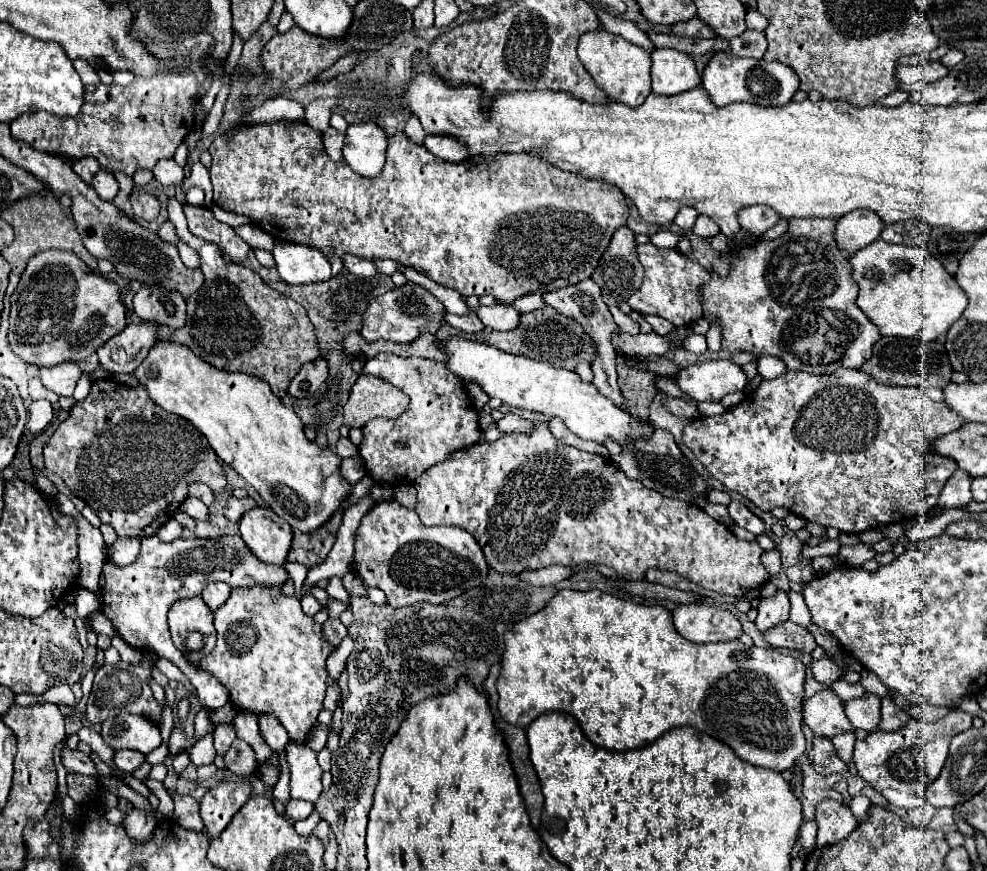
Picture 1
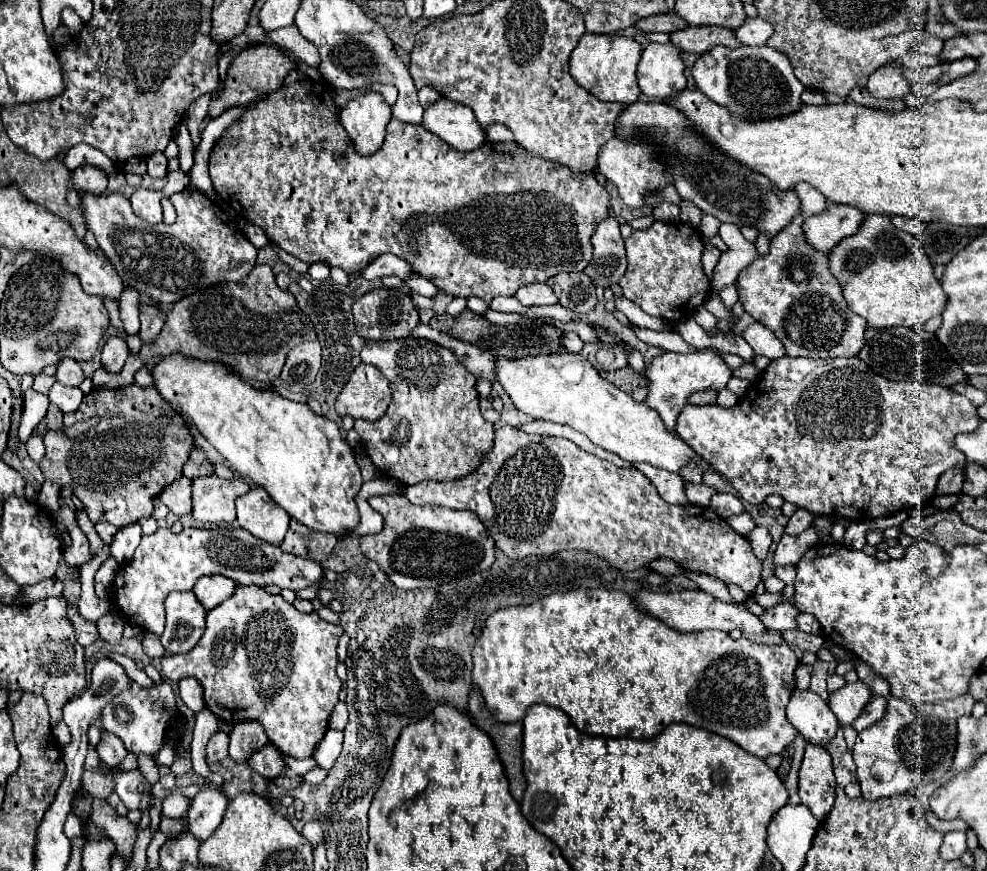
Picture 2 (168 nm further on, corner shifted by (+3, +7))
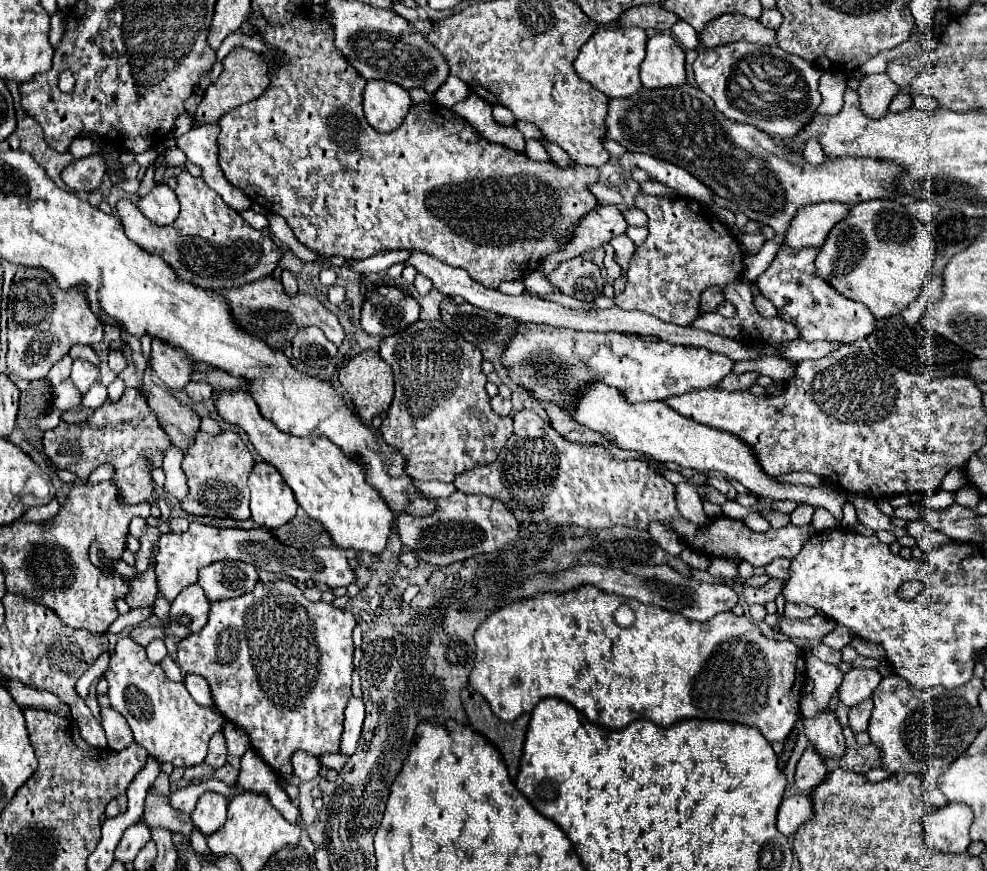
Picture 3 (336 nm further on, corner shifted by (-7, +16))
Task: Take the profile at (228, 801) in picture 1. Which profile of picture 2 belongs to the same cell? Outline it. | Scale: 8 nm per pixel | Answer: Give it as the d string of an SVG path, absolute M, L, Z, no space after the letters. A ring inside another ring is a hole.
M219 789L199 791L187 811L187 831L201 841L211 837L223 819L227 803L227 795Z

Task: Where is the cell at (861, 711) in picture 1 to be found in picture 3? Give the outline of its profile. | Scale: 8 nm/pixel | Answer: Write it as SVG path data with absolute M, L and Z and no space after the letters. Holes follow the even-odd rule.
M851 668L845 674L843 684L839 686L839 698L847 708L853 708L859 702L871 698L879 682L881 682L881 674L877 670Z

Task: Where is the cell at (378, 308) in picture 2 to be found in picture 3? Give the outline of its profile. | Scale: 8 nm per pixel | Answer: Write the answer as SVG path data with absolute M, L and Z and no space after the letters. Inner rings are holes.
M397 286L373 288L361 308L361 326L371 336L391 336L419 320L421 306Z

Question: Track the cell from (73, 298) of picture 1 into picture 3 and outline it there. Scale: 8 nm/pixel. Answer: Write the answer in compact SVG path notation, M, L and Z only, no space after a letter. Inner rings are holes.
M19 268L19 272L13 278L11 292L9 292L9 352L7 352L7 368L11 374L23 378L23 380L43 380L51 366L61 360L73 344L85 344L85 346L99 346L103 342L103 322L93 316L89 308L89 300L85 300L85 292L81 288L69 288L69 292L61 290L57 280L45 268Z

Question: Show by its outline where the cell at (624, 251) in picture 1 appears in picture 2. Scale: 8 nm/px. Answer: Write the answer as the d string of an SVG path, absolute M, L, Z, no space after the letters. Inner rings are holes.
M615 217L603 219L595 233L591 235L593 245L593 259L587 265L585 273L591 277L595 285L607 289L611 283L619 283L627 269L625 245L619 233L619 221Z

